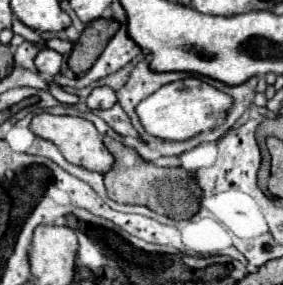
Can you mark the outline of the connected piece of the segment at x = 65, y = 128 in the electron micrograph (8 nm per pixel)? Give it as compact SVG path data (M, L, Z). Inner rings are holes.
M41 112L31 120L29 128L35 136L57 144L57 148L61 148L61 154L65 156L65 160L69 160L71 164L77 164L77 166L83 166L83 168L89 168L89 170L101 172L101 174L109 172L113 166L113 156L105 148L101 134L93 126L93 122L89 122L81 116L53 116L53 114Z

